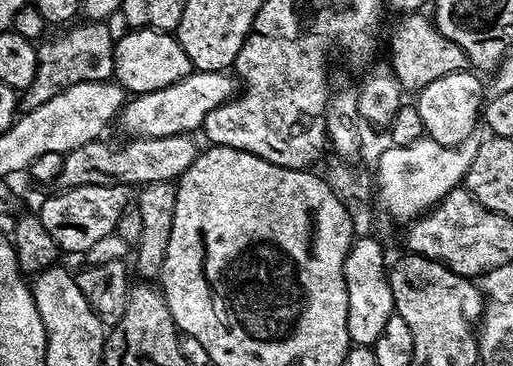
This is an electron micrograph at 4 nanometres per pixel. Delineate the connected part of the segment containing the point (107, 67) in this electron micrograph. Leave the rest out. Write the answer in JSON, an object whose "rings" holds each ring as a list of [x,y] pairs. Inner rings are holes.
{"rings":[[[77,22],[62,32],[65,32],[62,36],[57,36],[54,40],[46,39],[37,48],[35,78],[31,78],[31,86],[23,92],[26,109],[42,106],[43,102],[50,101],[57,94],[63,94],[68,87],[75,86],[76,83],[99,83],[108,81],[113,76],[115,37],[105,22]]]}

